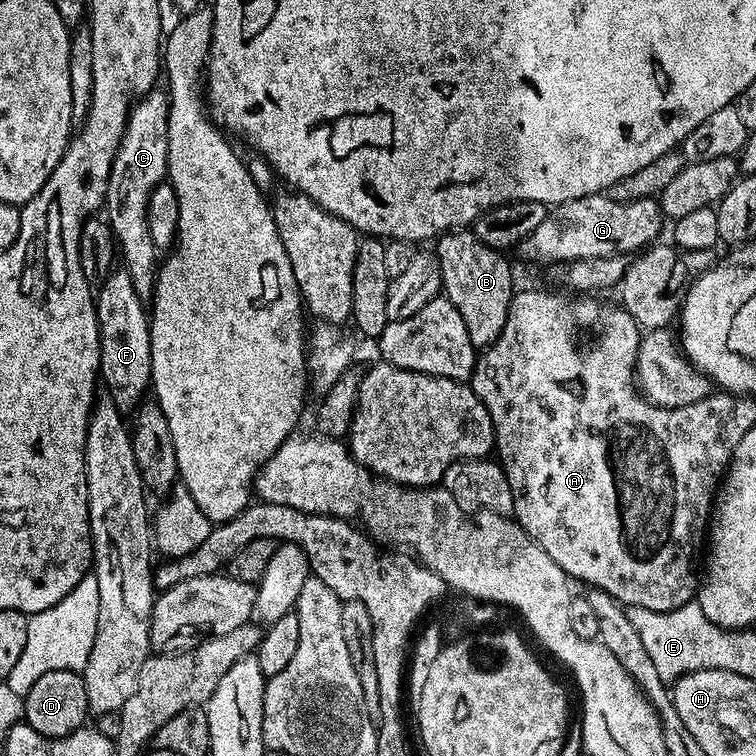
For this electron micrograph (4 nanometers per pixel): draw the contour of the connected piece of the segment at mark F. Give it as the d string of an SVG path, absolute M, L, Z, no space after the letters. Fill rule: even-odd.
M112 270L103 277L104 284L95 293L96 313L100 323L100 375L106 394L118 406L121 414L132 414L139 409L144 395L152 387L152 343L150 316L145 301L134 290L130 274Z

